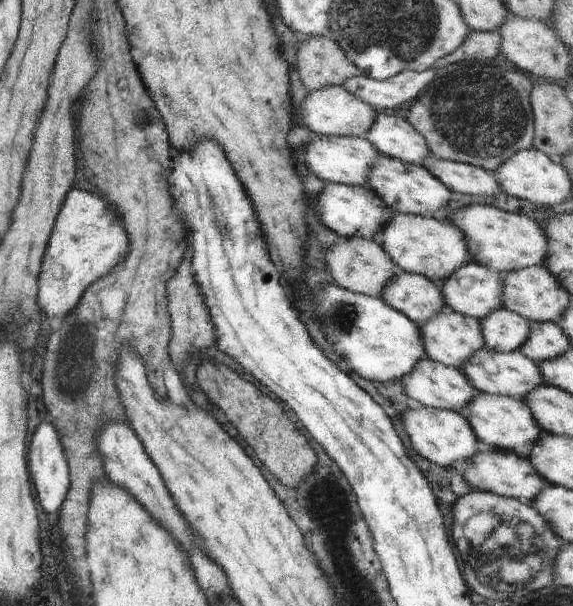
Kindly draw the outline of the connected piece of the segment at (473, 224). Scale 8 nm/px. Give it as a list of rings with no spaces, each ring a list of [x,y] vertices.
[[[490,204],[460,206],[448,215],[446,221],[455,225],[465,236],[465,242],[474,261],[490,271],[502,275],[528,266],[544,265],[547,239],[540,225],[533,219],[505,212]]]

